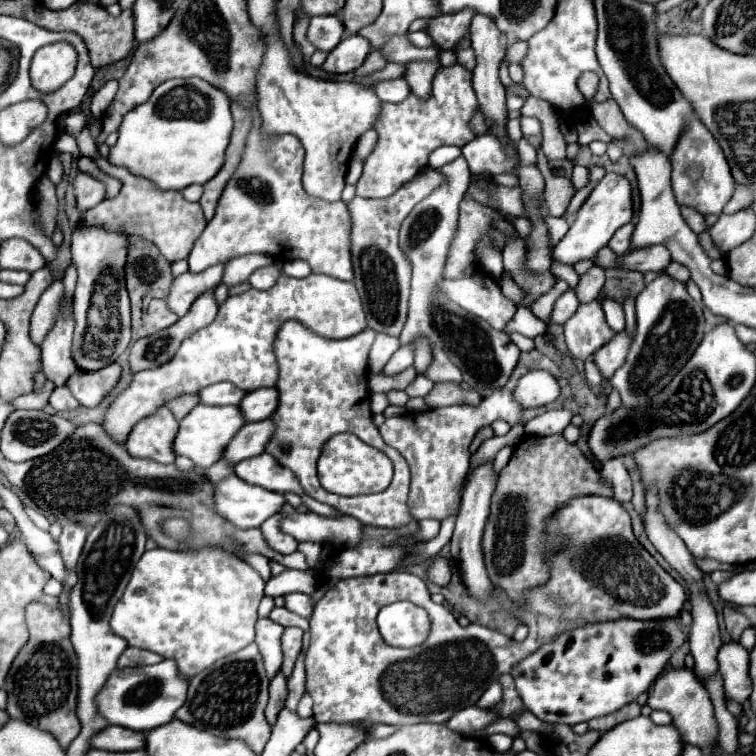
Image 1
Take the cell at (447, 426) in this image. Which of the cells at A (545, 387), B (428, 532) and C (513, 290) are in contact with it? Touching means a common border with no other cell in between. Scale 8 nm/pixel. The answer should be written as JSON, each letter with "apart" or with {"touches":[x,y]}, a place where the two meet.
{"A":{"touches":[517,402]},"B":{"touches":[430,518]},"C":"apart"}

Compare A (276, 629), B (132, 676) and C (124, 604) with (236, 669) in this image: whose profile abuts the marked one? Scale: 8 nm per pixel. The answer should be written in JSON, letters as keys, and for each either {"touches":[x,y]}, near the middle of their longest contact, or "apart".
{"A":{"touches":[262,661]},"B":{"touches":[184,700]},"C":{"touches":[219,659]}}

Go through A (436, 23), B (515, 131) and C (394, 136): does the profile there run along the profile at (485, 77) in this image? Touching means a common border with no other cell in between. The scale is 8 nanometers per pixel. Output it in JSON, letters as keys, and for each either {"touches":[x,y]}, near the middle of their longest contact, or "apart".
{"A":{"touches":[470,22]},"B":{"touches":[505,128]},"C":{"touches":[473,89]}}

